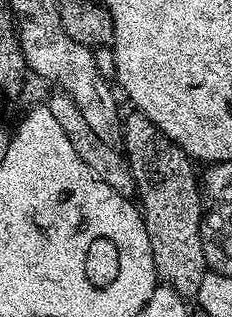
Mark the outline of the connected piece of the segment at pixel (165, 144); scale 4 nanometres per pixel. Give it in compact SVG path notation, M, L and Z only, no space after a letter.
M130 111L130 114L127 117L125 114L124 117L124 156L134 176L136 197L140 202L140 217L146 223L146 244L152 247L157 276L182 298L197 298L199 291L207 284L206 249L202 246L204 197L200 192L200 181L196 173L194 177L193 167L195 166L191 158L187 157L180 146L172 143L168 135L164 135L164 131L160 131L160 127L152 123L152 119L148 119L143 113L137 111Z

